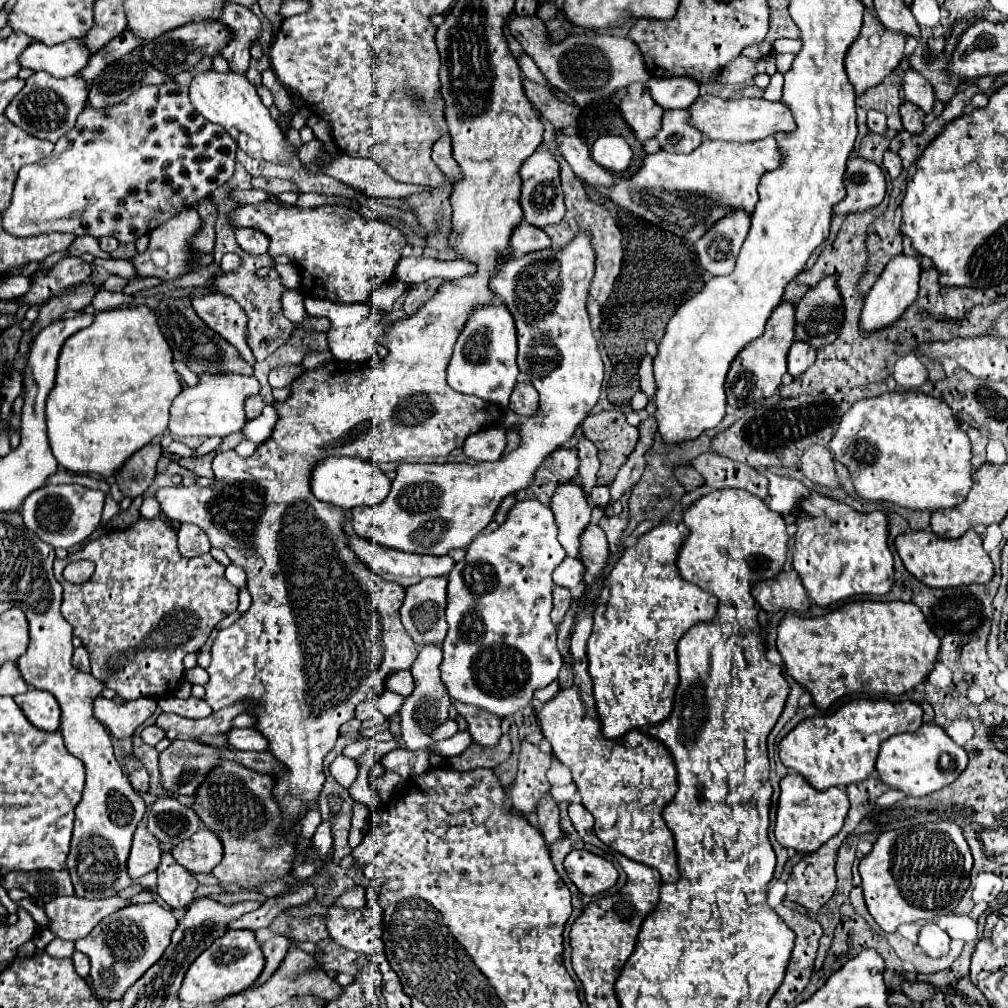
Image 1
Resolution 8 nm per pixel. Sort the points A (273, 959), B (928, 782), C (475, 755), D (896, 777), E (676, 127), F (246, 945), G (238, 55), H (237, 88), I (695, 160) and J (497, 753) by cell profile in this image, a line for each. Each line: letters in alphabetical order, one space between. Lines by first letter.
A
B D
C J
E
F
G
H
I

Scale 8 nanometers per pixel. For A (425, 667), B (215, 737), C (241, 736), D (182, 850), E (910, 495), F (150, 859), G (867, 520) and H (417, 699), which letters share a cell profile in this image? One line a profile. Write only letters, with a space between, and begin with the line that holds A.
A H
B
C
D
E
F
G

